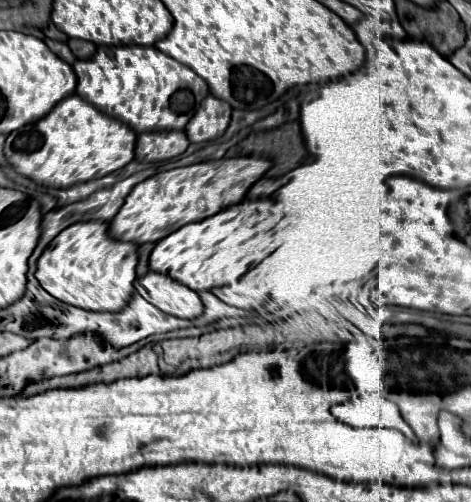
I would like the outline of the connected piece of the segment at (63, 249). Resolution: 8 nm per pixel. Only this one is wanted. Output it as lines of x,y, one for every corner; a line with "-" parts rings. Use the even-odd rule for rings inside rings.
80,221
80,223
66,227
52,239
50,247
46,247
44,253
38,257
34,275
50,295
54,295
56,299
64,303
70,303
74,307
88,309
88,311
120,311
128,303
134,291
136,263
138,263
136,245
112,239
108,235
106,221

